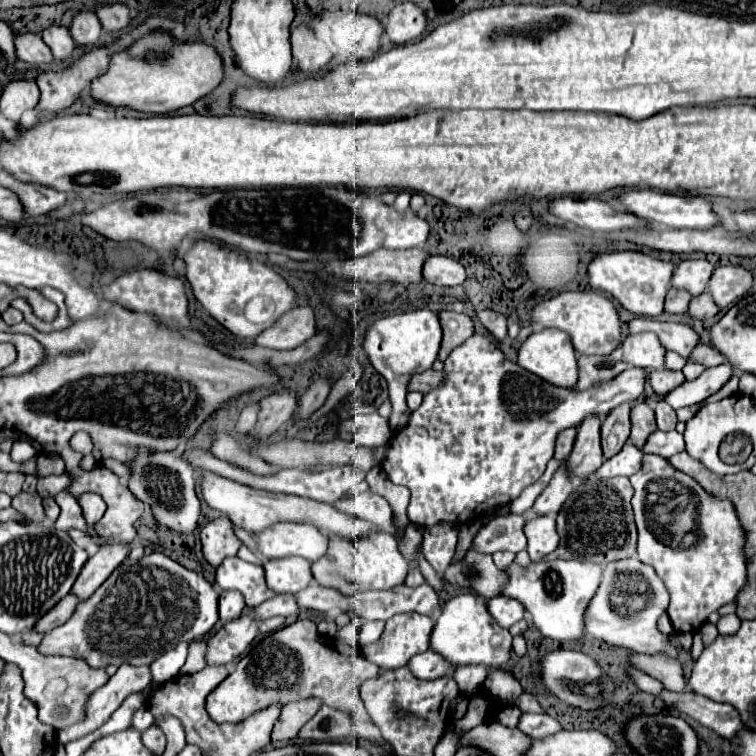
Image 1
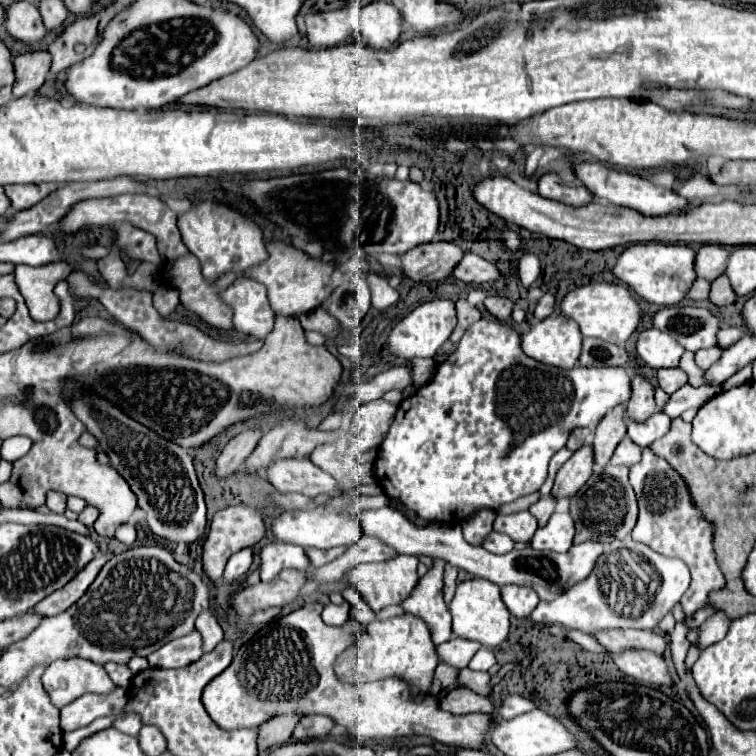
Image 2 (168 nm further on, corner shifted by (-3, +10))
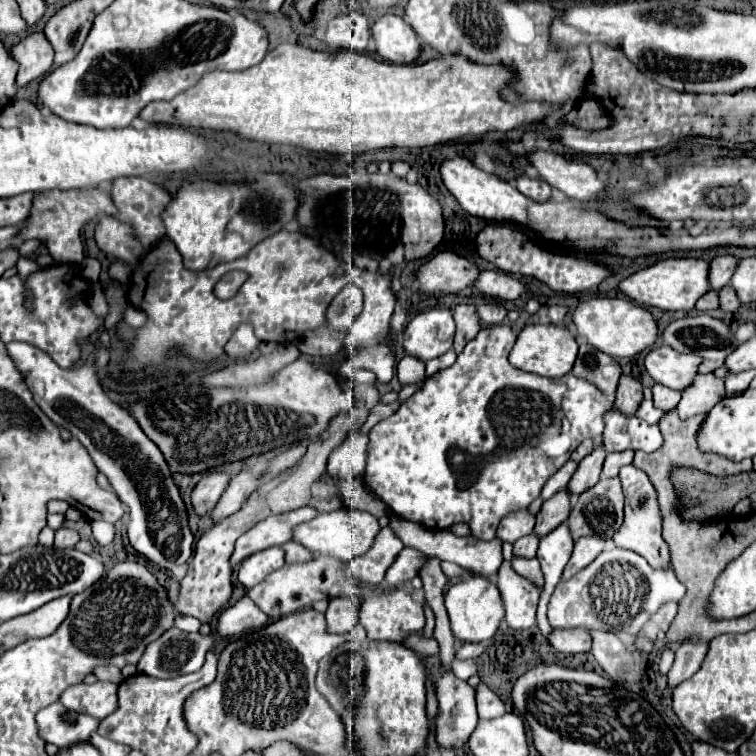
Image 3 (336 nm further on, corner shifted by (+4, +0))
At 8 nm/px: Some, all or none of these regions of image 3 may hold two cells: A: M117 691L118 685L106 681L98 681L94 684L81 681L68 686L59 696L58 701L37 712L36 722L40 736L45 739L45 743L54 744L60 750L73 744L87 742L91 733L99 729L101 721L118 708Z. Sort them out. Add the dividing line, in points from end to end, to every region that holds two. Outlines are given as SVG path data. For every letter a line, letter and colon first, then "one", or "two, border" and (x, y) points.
A: two, border (57, 701), (68, 709), (88, 713), (102, 720)

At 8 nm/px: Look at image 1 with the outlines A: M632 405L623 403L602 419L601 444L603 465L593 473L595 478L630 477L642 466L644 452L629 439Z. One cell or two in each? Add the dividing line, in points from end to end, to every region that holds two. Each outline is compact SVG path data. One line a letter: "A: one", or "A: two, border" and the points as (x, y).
A: two, border (627, 438), (616, 453), (604, 459)

